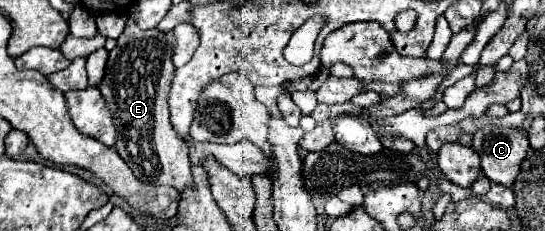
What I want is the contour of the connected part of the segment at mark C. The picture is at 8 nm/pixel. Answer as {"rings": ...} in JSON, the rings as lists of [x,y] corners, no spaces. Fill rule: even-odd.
{"rings":[[[487,126],[473,134],[473,148],[481,156],[483,174],[501,186],[511,186],[527,154],[529,140],[525,130]]]}

